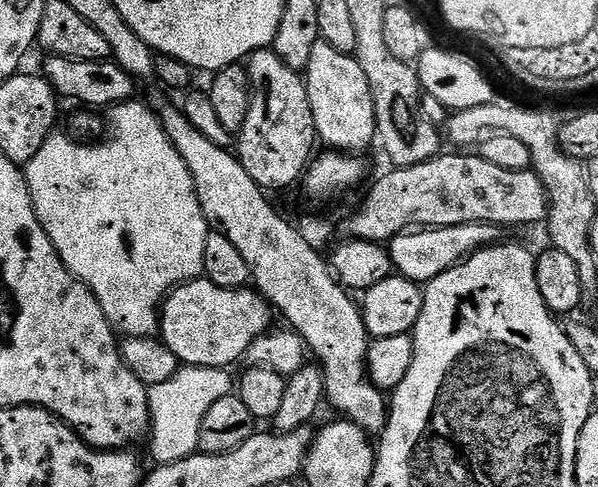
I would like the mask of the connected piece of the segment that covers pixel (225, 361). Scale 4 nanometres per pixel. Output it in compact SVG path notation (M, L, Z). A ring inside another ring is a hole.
M204 279L186 281L176 289L169 290L159 310L159 337L168 349L175 351L181 365L229 369L240 357L242 360L248 354L251 343L255 343L257 337L269 332L274 324L273 317L275 313L269 302L252 288L224 289Z

